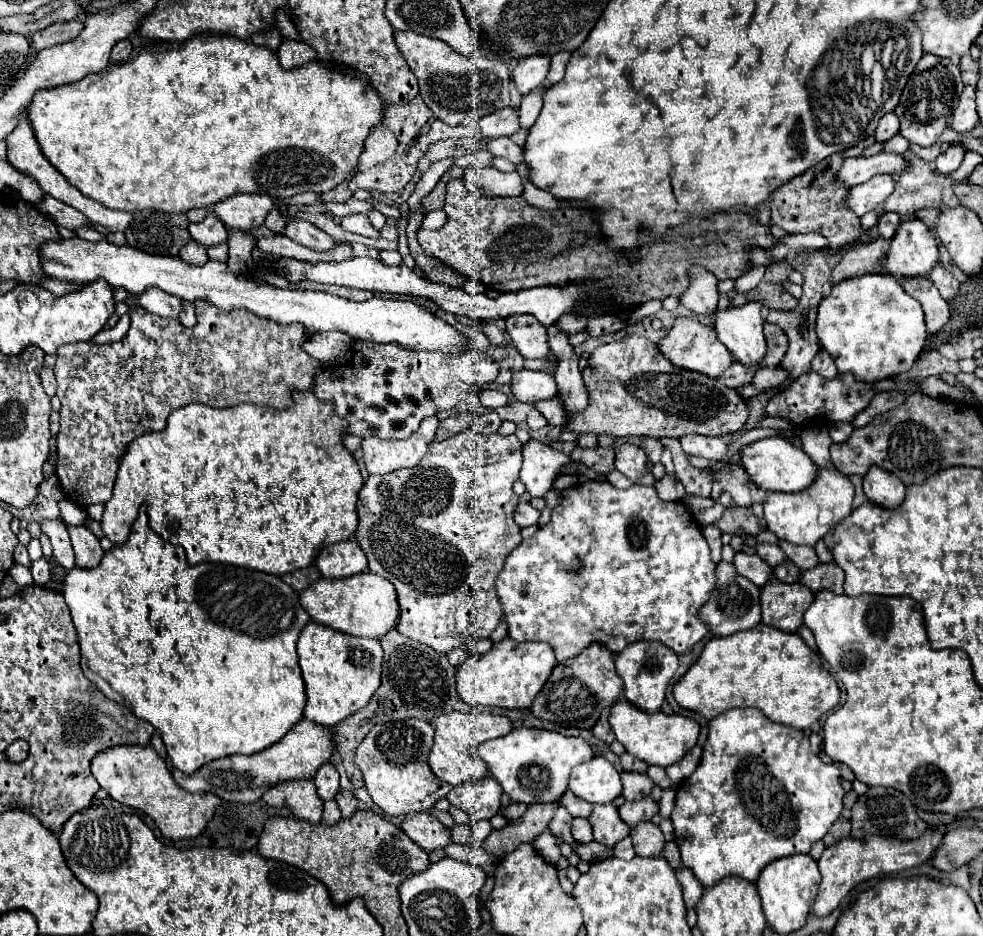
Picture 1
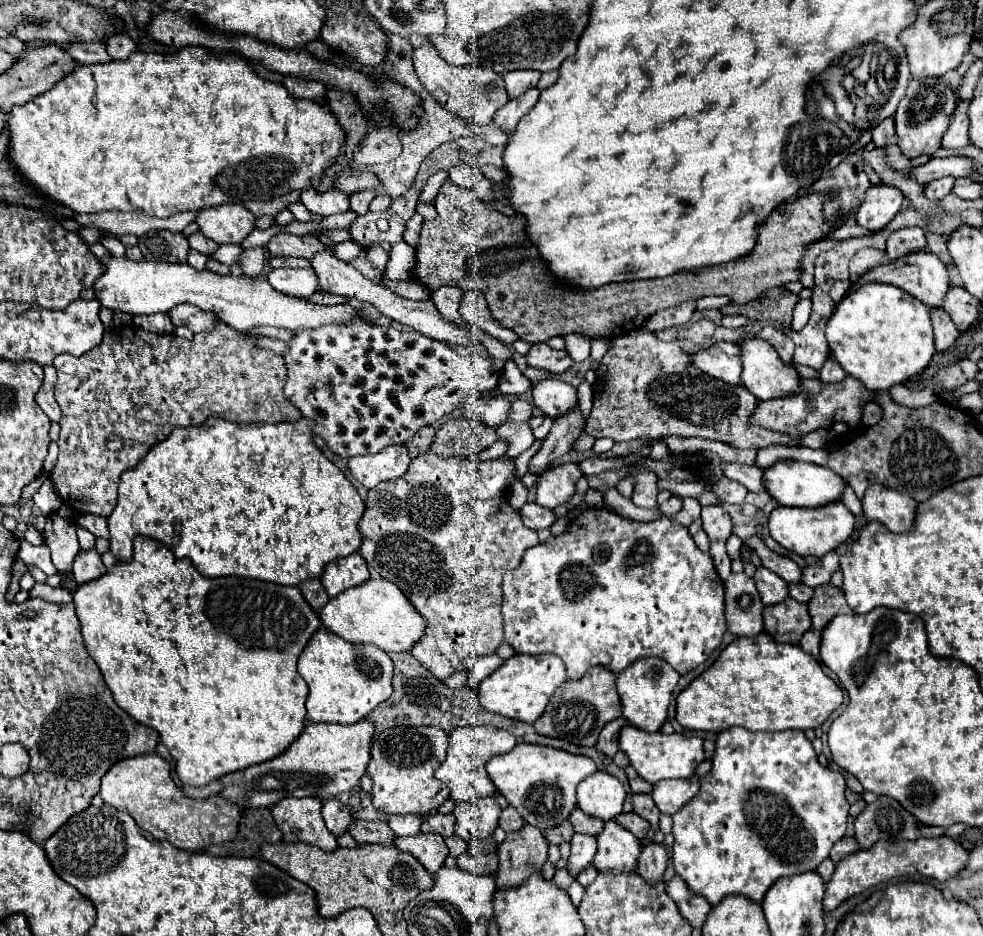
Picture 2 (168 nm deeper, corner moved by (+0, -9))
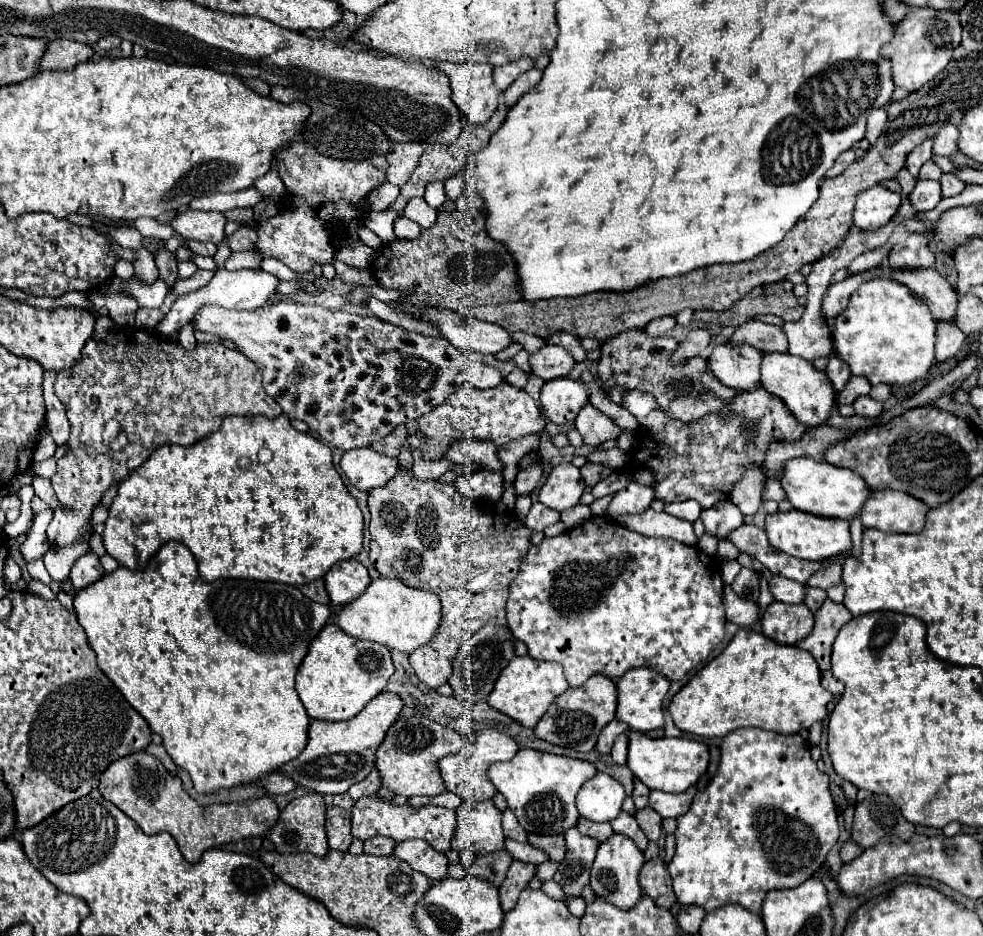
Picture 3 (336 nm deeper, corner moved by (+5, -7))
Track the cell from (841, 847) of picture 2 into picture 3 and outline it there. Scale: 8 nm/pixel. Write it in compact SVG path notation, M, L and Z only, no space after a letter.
M847 841L847 843L843 843L843 847L841 847L841 851L839 851L839 855L841 855L841 859L847 863L847 861L851 861L851 859L855 859L855 857L859 857L863 853L863 849L855 843L855 841Z

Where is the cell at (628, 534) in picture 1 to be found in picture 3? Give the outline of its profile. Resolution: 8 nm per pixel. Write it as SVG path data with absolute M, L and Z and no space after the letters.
M605 515L591 517L591 519L583 521L579 527L573 527L559 537L545 537L539 545L531 545L525 559L521 561L515 581L509 587L509 599L507 599L505 611L507 611L507 623L513 633L513 639L523 641L527 645L527 653L533 659L561 663L565 669L567 683L571 687L581 687L595 673L609 675L613 681L617 681L625 671L633 669L633 667L651 667L653 671L665 675L669 681L679 681L689 669L693 669L695 665L705 661L725 635L723 579L721 579L719 563L713 557L701 553L697 547L683 545L675 539L665 539L665 537L645 537L637 531L631 531L631 529L619 525L613 519L607 519Z

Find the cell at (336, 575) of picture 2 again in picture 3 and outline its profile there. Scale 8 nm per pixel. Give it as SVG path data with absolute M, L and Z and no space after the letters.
M345 559L341 563L335 563L325 573L323 579L325 579L325 589L331 597L331 605L345 605L353 601L371 583L367 567L361 565L357 559Z

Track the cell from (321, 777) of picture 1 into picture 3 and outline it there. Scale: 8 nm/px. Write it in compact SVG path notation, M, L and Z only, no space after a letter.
M327 807L325 815L325 829L327 829L327 839L329 847L337 851L347 851L351 843L351 819L349 811L343 807Z

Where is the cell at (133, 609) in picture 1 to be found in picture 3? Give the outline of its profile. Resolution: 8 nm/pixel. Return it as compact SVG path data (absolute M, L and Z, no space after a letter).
M169 541L149 559L145 569L131 571L127 567L119 567L113 573L103 575L97 583L81 589L75 595L75 613L79 625L87 633L89 647L97 653L99 669L113 681L113 685L123 693L123 697L145 717L151 731L161 735L169 757L177 767L185 769L191 775L197 793L231 789L235 785L263 777L275 767L295 759L301 753L301 749L307 745L309 715L295 691L295 673L309 649L311 639L329 621L331 611L327 605L307 599L297 587L285 583L265 583L265 581L245 581L245 579L217 579L213 583L205 583L197 573L197 563L193 553L183 543Z

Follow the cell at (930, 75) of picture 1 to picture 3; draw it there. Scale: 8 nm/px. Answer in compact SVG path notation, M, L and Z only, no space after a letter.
M927 137L921 145L917 145L909 155L907 155L907 169L911 171L913 177L917 177L921 165L931 157L933 151L933 137Z

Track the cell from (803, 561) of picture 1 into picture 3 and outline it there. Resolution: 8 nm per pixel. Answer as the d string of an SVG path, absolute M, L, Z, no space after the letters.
M831 563L829 567L823 567L821 571L813 573L807 581L807 585L811 587L819 587L819 589L829 589L831 585L841 581L841 565L839 563Z

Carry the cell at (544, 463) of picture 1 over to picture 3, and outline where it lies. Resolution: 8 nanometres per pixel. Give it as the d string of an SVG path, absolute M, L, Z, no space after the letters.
M559 463L549 473L545 485L539 491L539 501L555 511L565 511L579 503L579 497L585 489L581 483L581 473L571 463Z

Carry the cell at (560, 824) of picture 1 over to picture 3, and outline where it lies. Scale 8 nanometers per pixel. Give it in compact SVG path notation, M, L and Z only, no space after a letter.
M529 835L533 847L543 849L551 861L561 861L565 855L565 837L563 835Z

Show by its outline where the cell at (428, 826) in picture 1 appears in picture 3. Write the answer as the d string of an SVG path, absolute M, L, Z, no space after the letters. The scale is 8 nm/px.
M401 841L395 845L393 851L395 857L407 861L415 871L431 877L431 881L439 881L447 875L447 865L449 859L445 857L445 853L441 851L433 851L433 847L429 847L425 841Z

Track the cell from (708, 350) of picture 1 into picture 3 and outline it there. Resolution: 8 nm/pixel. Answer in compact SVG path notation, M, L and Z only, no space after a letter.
M747 343L717 345L707 359L709 369L721 383L745 391L759 387L759 363L761 351Z

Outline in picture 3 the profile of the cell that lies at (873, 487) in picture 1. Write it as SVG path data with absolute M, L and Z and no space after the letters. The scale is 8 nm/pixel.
M873 491L863 503L861 521L885 533L919 533L927 509L925 503L901 491Z

